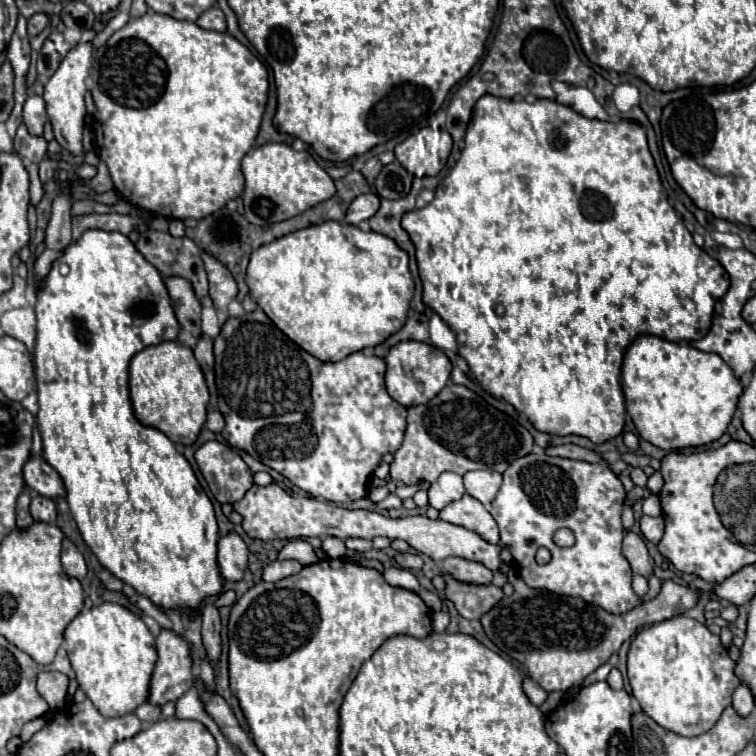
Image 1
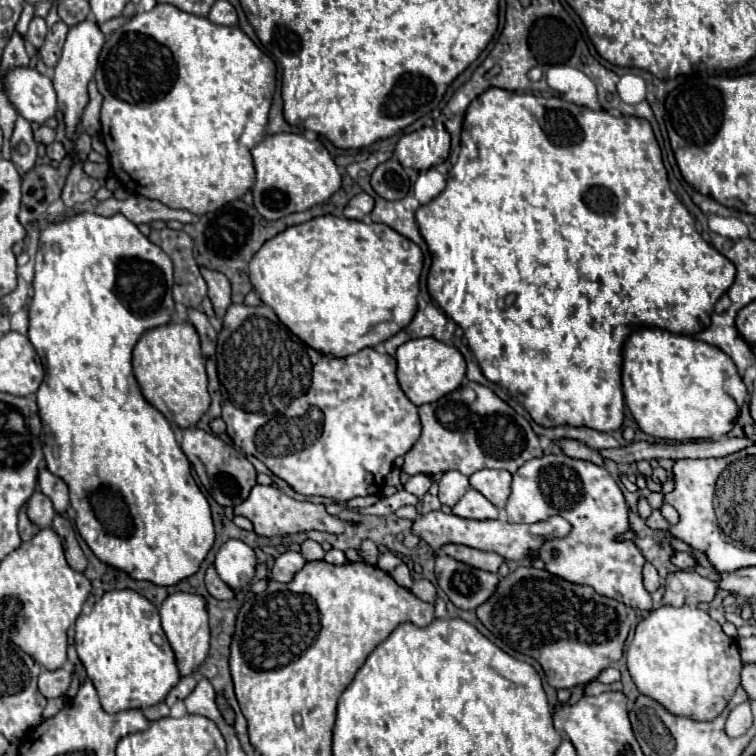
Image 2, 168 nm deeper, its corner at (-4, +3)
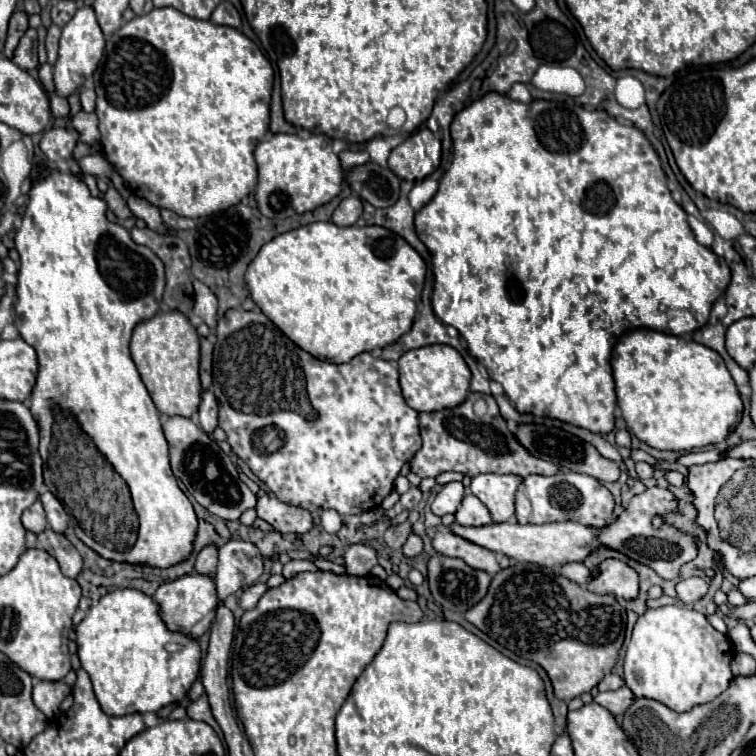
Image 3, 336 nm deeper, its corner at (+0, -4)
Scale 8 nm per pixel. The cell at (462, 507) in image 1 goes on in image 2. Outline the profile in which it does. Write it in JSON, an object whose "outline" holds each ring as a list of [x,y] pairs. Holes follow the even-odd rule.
{"outline":[[[468,489],[466,495],[452,507],[452,513],[466,519],[496,519],[498,509],[476,489]]]}

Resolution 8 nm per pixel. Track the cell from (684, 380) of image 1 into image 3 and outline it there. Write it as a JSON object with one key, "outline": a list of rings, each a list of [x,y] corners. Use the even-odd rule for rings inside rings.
{"outline":[[[650,328],[632,330],[612,350],[612,372],[622,416],[630,432],[658,450],[692,450],[724,442],[742,398],[720,354],[680,336]]]}

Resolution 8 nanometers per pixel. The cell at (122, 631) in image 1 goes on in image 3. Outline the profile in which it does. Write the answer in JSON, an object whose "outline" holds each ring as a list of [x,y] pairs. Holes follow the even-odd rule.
{"outline":[[[114,590],[100,598],[76,626],[78,658],[88,672],[100,708],[108,716],[158,712],[186,696],[198,678],[198,642],[170,632],[158,616],[154,600],[138,590]]]}

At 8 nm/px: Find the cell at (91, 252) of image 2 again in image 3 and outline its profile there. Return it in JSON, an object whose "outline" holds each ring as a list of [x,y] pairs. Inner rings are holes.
{"outline":[[[34,168],[32,178],[34,178],[34,188],[30,190],[30,196],[28,196],[28,206],[26,206],[24,216],[22,216],[22,226],[18,228],[16,238],[14,238],[16,250],[20,254],[18,288],[16,288],[18,302],[16,302],[16,320],[14,320],[14,324],[20,330],[20,336],[24,338],[24,342],[30,344],[36,350],[38,362],[40,362],[38,380],[36,380],[31,394],[30,411],[34,416],[34,420],[38,422],[38,428],[40,428],[38,450],[44,461],[44,482],[54,495],[57,495],[56,488],[58,488],[58,498],[68,506],[68,510],[72,512],[72,516],[80,524],[80,526],[75,524],[76,536],[86,546],[90,546],[96,554],[102,554],[102,558],[110,558],[112,562],[146,562],[146,566],[158,566],[158,568],[176,566],[176,564],[188,560],[192,550],[194,550],[194,534],[198,534],[198,518],[194,514],[194,508],[192,508],[188,496],[180,490],[178,480],[176,480],[174,472],[170,470],[168,442],[166,442],[166,438],[162,434],[160,414],[158,414],[146,386],[142,384],[140,374],[138,374],[138,370],[136,370],[136,366],[134,366],[134,362],[130,358],[130,350],[128,350],[132,330],[136,328],[136,324],[140,324],[142,320],[150,320],[152,316],[156,316],[160,312],[160,300],[162,300],[164,284],[166,284],[162,260],[150,248],[132,242],[130,232],[126,228],[106,220],[106,214],[104,214],[106,212],[106,202],[102,198],[90,196],[88,186],[78,176],[62,174],[62,172],[54,170],[46,180],[38,180],[38,168]],[[60,412],[70,412],[74,418],[70,414],[60,414]],[[56,414],[60,414],[60,416],[56,416]],[[54,416],[56,416],[56,426],[54,426]],[[52,426],[54,426],[54,438],[52,438]],[[50,440],[52,440],[52,446],[50,446]],[[48,446],[50,446],[50,458],[48,458]],[[106,458],[108,458],[108,462],[114,462],[114,468],[106,462]],[[47,460],[50,471],[47,467]],[[114,470],[118,470],[118,474]],[[50,472],[52,472],[52,481],[50,480]],[[120,474],[122,474],[122,478],[120,478]],[[130,476],[134,476],[134,478],[130,478]],[[52,482],[56,484],[56,487]]]}

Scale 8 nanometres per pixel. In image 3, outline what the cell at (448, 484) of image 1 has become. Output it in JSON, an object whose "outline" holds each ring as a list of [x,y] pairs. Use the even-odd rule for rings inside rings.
{"outline":[[[450,482],[446,486],[442,486],[442,490],[436,494],[434,502],[432,502],[432,512],[436,516],[444,516],[444,514],[454,514],[464,498],[464,484],[462,482]]]}

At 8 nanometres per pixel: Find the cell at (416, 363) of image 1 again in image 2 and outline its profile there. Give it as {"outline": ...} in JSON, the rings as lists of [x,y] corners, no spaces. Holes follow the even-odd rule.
{"outline":[[[410,339],[410,341],[406,341],[404,345],[398,347],[396,361],[398,361],[400,387],[406,393],[406,397],[418,407],[424,403],[434,403],[442,395],[456,391],[466,377],[466,361],[464,361],[462,353],[456,347],[446,345],[438,339]]]}

